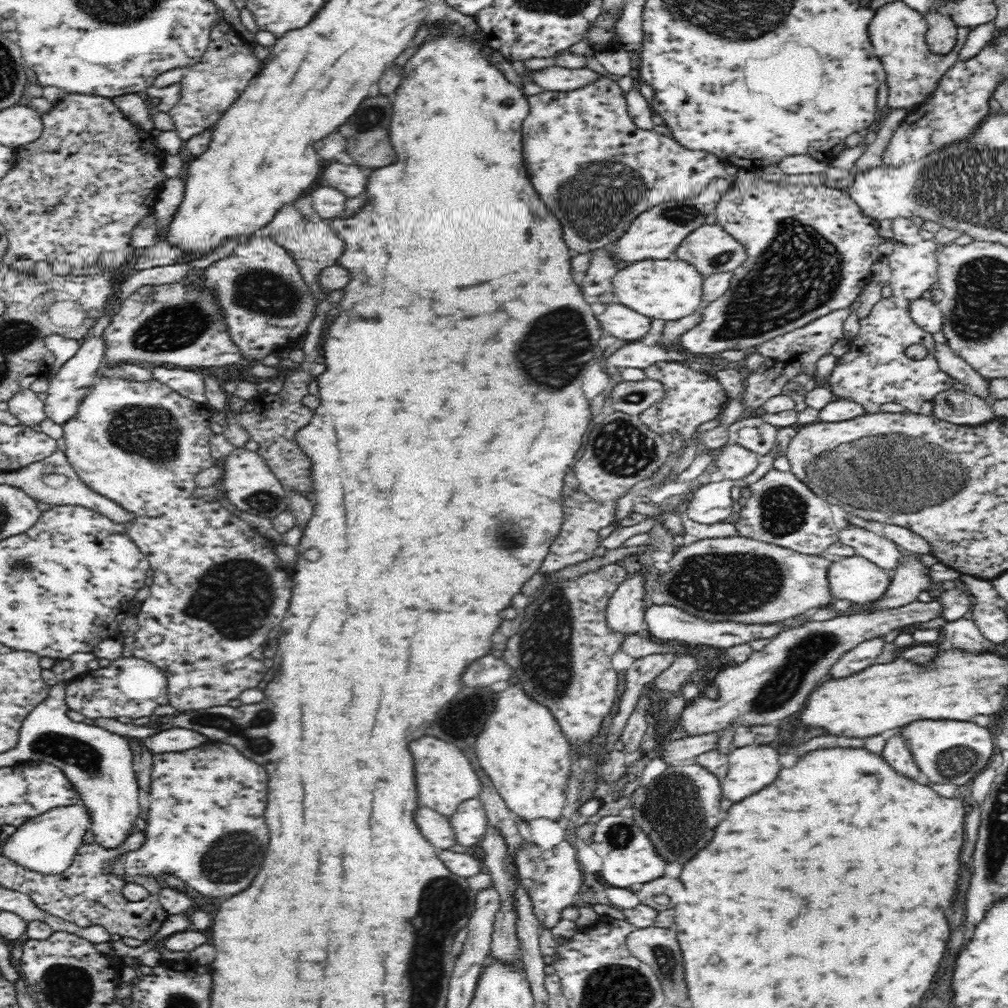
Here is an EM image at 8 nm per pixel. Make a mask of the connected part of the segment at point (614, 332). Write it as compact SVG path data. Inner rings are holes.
M622 303L606 305L604 311L595 318L599 321L602 330L610 336L628 342L643 339L648 334L651 321Z

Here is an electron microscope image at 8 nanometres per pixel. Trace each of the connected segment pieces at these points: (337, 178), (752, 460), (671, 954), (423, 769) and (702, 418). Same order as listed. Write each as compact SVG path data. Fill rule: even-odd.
M334 162L322 172L322 178L326 186L339 190L344 196L355 197L364 192L368 176L356 164L345 166Z
M728 443L720 447L717 456L717 468L724 478L738 482L758 466L759 454L740 446Z
M654 925L648 928L639 928L627 936L627 947L632 956L652 969L662 986L667 1004L681 1006L682 1002L689 999L688 986L686 986L686 978L684 978L684 974L686 974L684 959L676 938L676 931L671 928L654 927Z
M422 736L410 742L414 758L414 780L418 800L444 816L450 816L465 800L478 798L482 790L481 780L470 759L455 744L438 740L434 736Z
M663 361L648 366L645 371L647 378L664 383L664 387L668 391L662 402L654 404L652 408L643 410L639 414L642 423L658 435L666 433L672 435L672 432L676 432L682 436L682 442L688 443L697 432L698 426L712 420L727 402L724 390L714 377L698 374L682 364Z

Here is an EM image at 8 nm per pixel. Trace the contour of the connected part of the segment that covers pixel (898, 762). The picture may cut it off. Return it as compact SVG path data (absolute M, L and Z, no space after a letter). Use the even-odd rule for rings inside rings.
M895 731L886 735L886 744L881 755L896 772L901 772L920 784L930 784L930 779L915 763L910 744L901 732Z

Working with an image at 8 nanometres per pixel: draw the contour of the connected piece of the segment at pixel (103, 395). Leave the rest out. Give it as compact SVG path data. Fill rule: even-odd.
M100 377L99 382L88 390L77 410L78 412L62 425L62 429L64 429L62 438L64 438L64 442L66 443L64 453L67 456L68 462L87 487L90 487L94 492L98 492L98 495L121 505L122 508L134 513L135 516L162 516L168 510L179 506L184 500L191 498L192 492L196 490L194 476L202 472L202 470L218 463L210 455L210 438L214 434L209 428L211 423L209 410L204 405L202 406L202 404L180 395L180 393L174 391L168 384L164 384L154 378L148 381L136 381L127 380L122 377Z

